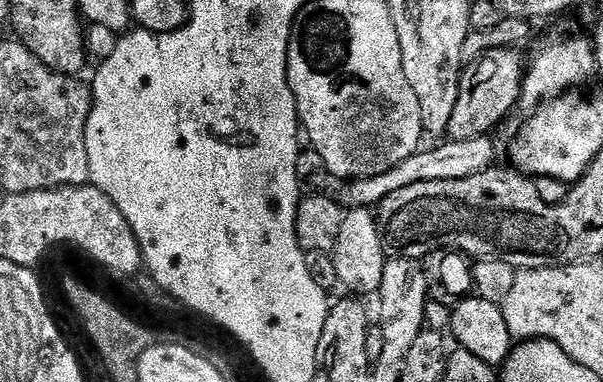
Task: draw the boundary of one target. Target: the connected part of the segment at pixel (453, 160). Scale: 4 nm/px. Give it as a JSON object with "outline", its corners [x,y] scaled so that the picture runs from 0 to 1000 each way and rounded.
{"outline":[[[813,356],[774,361],[773,369],[745,364],[728,385],[690,395],[682,411],[675,411],[675,421],[662,421],[655,442],[642,442],[642,453],[574,476],[570,539],[579,547],[587,542],[619,547],[642,516],[648,516],[648,505],[657,505],[662,495],[675,495],[675,484],[695,484],[701,474],[761,471],[801,450],[806,440],[819,435],[823,424],[821,380],[814,366]]]}

